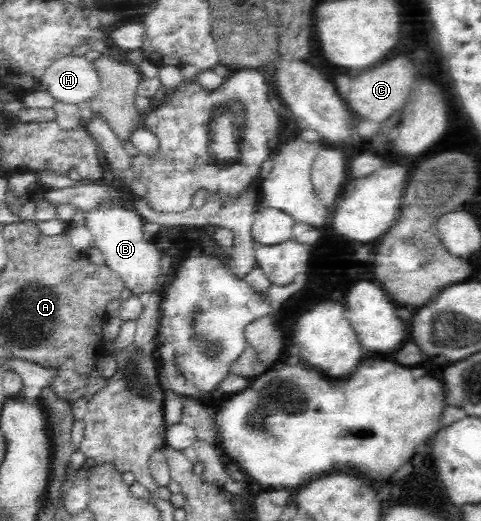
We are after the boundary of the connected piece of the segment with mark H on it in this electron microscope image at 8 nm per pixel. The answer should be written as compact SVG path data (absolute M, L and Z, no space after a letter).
M70 54L55 59L46 68L40 88L58 101L79 104L96 95L100 81L90 60Z

